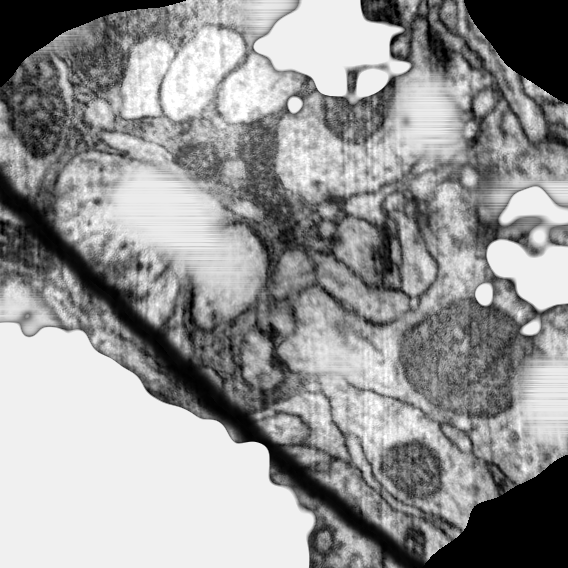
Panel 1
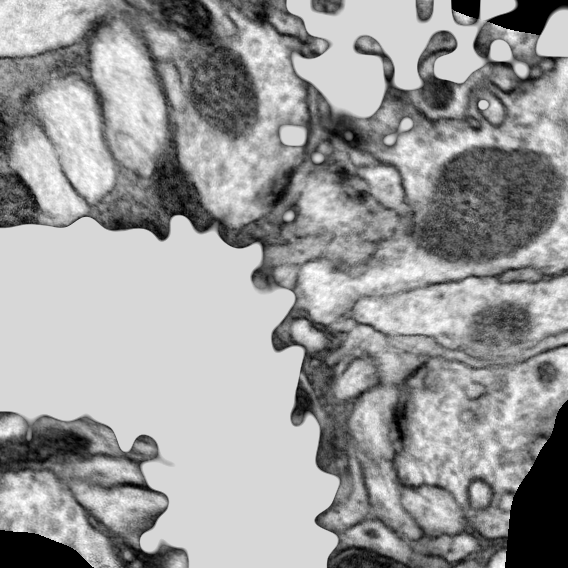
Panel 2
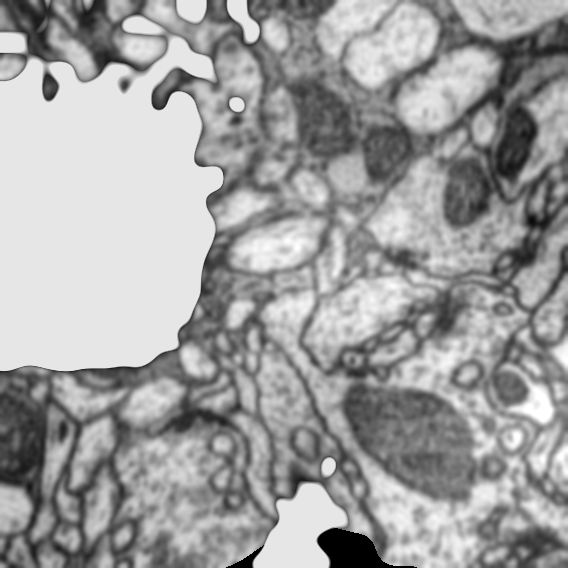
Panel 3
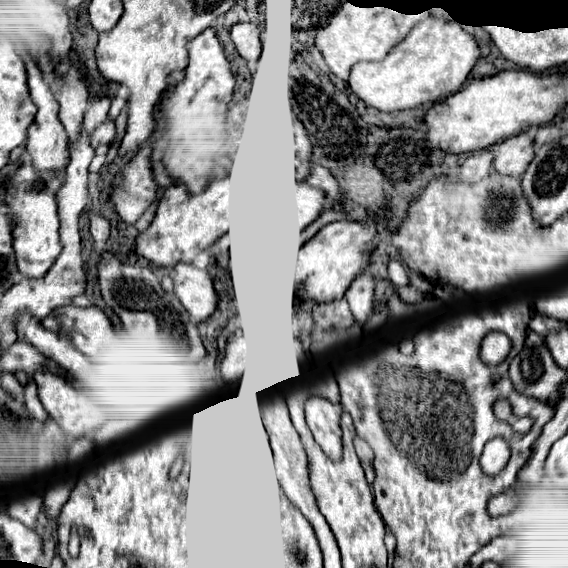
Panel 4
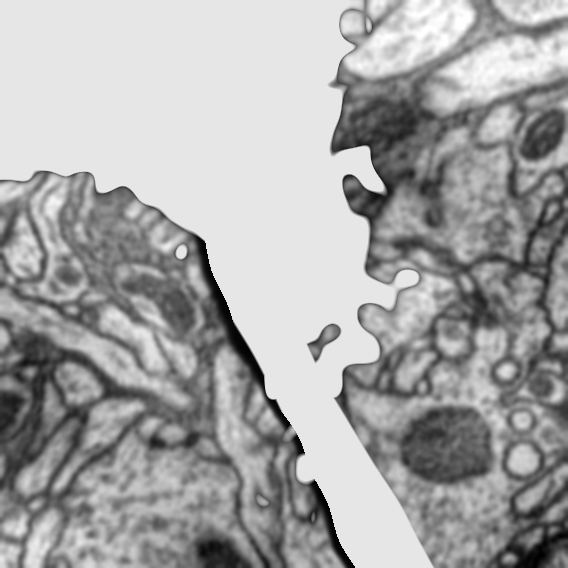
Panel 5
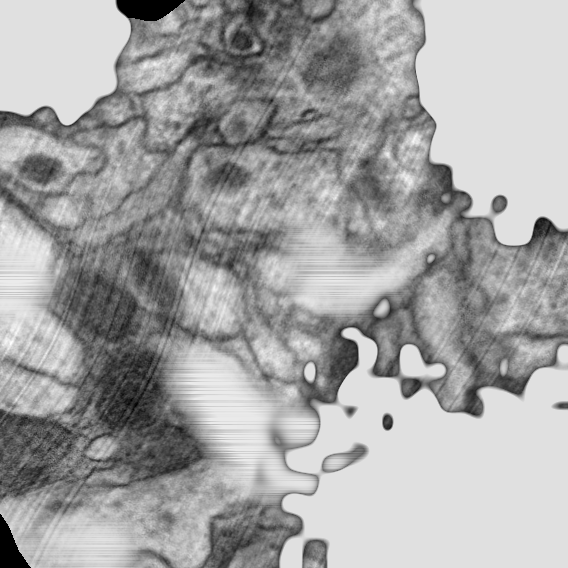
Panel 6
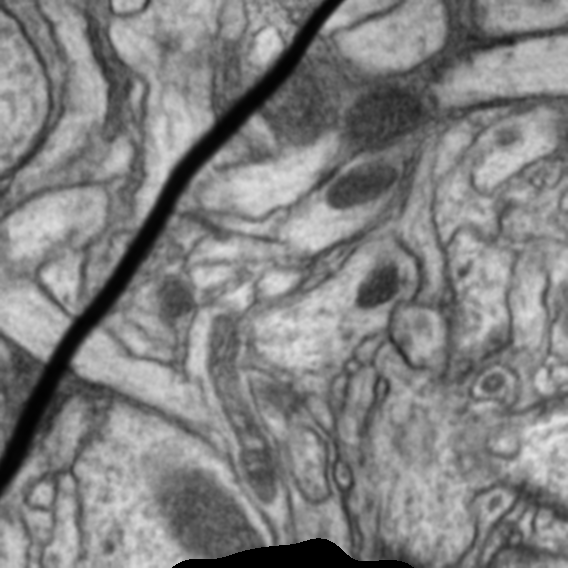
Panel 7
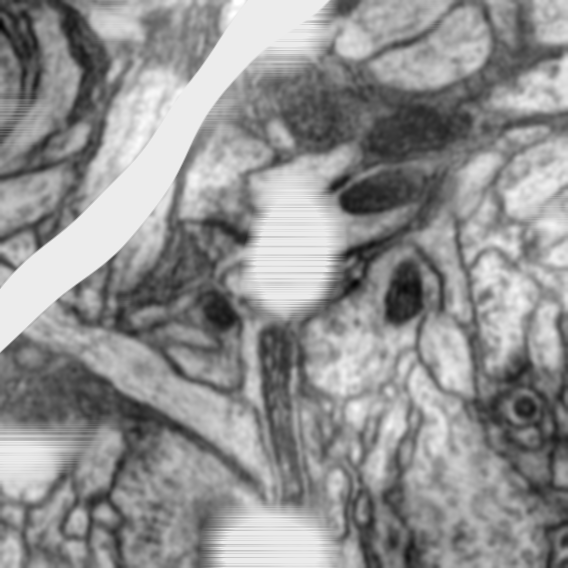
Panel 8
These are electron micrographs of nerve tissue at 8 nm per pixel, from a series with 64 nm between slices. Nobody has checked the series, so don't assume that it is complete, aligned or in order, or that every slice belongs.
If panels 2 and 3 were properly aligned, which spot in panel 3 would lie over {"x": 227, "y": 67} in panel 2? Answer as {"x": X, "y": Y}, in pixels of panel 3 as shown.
{"x": 483, "y": 193}

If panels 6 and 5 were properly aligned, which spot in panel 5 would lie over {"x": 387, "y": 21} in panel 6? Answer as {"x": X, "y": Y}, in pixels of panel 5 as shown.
{"x": 461, "y": 507}

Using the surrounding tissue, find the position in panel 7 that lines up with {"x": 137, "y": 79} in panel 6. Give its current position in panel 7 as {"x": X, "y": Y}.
{"x": 532, "y": 262}

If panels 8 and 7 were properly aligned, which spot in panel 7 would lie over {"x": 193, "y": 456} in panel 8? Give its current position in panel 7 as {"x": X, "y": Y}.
{"x": 138, "y": 420}

